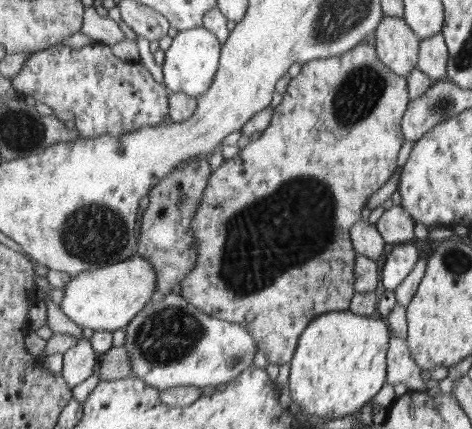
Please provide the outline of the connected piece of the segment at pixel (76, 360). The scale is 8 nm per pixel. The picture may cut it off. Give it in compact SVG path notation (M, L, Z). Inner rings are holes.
M83 337L64 353L62 376L67 386L75 388L93 373L95 351L89 339Z

